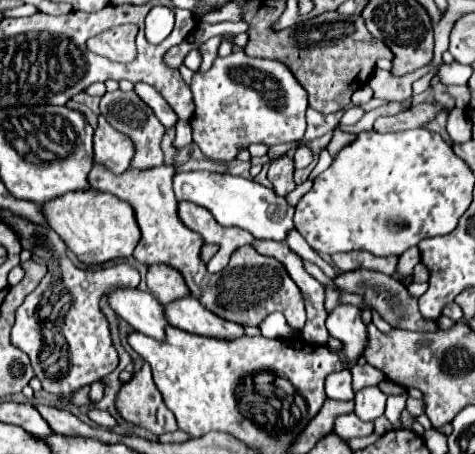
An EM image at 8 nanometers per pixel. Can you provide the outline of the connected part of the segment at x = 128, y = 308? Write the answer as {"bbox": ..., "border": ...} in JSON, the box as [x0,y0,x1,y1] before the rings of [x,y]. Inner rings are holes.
{"bbox":[110,288,168,340],"border":[[[136,288],[116,290],[110,292],[110,306],[134,330],[152,336],[154,340],[164,340],[168,320],[164,316],[164,306],[152,294]]]}

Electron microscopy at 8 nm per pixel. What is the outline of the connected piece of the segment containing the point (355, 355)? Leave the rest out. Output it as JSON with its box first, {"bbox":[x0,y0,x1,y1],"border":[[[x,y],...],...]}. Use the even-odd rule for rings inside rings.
{"bbox":[326,304,368,362],"border":[[[338,304],[326,320],[330,336],[338,338],[342,342],[342,354],[356,362],[364,356],[364,350],[368,348],[368,334],[366,324],[360,318],[360,310],[350,304]]]}

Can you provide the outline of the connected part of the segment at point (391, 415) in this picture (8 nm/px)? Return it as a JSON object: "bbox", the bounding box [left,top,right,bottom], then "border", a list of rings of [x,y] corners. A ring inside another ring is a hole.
{"bbox":[386,392,408,428],"border":[[[402,392],[402,394],[388,394],[388,402],[386,402],[386,418],[390,420],[390,424],[394,428],[400,428],[400,424],[396,422],[400,418],[400,412],[404,410],[406,406],[406,400],[408,400],[408,394]]]}

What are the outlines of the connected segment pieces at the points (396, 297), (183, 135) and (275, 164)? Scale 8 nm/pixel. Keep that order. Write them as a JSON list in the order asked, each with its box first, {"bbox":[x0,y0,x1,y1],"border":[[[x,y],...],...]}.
[{"bbox":[334,270,438,332],"border":[[[352,270],[352,272],[340,274],[334,282],[336,282],[338,288],[342,288],[346,292],[360,294],[360,290],[362,290],[364,300],[370,306],[374,306],[378,310],[378,314],[394,328],[404,328],[404,330],[414,330],[414,332],[434,332],[434,330],[438,330],[438,322],[436,320],[424,320],[424,316],[420,316],[418,300],[408,294],[406,286],[400,284],[398,280],[386,276],[386,274],[372,272],[372,270]]]},{"bbox":[173,120,192,148],"border":[[[178,120],[176,125],[176,137],[173,145],[182,148],[192,143],[192,128],[189,121]]]},{"bbox":[268,156,296,196],"border":[[[282,156],[278,160],[272,160],[270,170],[268,170],[268,180],[274,186],[274,192],[280,196],[286,196],[296,188],[296,182],[292,178],[294,174],[294,164],[288,156]]]}]

